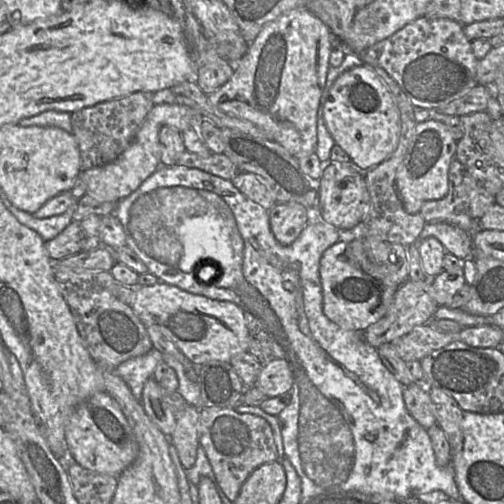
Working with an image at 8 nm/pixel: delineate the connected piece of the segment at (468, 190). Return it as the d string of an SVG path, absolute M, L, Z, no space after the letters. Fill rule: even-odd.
M454 159L449 168L449 189L446 196L439 200L425 202L419 214L427 223L451 224L461 228L472 236L482 230L479 228L479 221L487 209L495 204L495 195L488 193L483 187L482 182L473 178L462 164Z

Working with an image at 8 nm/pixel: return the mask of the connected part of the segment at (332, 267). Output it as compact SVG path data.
M371 234L362 241L353 239L349 242L338 241L325 250L321 257L319 275L323 312L343 329L364 330L386 314L399 287L409 280L409 246L390 243Z

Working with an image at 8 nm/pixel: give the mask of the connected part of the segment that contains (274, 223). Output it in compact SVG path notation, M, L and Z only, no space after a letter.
M296 202L276 203L269 210L271 230L282 245L294 242L308 224L308 209Z

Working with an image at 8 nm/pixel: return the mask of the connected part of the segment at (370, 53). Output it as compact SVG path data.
M420 17L359 54L363 64L382 68L397 83L414 108L440 110L478 85L476 74L479 60L473 54L471 41L465 36L463 27L448 18Z

